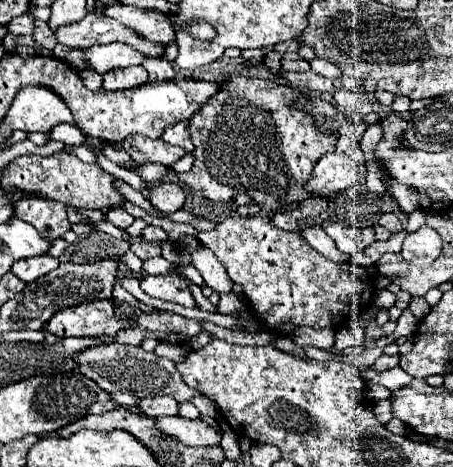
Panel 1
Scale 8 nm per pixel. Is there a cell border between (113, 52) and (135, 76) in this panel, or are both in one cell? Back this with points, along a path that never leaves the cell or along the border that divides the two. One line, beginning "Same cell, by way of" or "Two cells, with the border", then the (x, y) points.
Two cells, with the border (103, 76), (107, 72), (116, 69), (125, 69), (126, 67), (142, 66)

